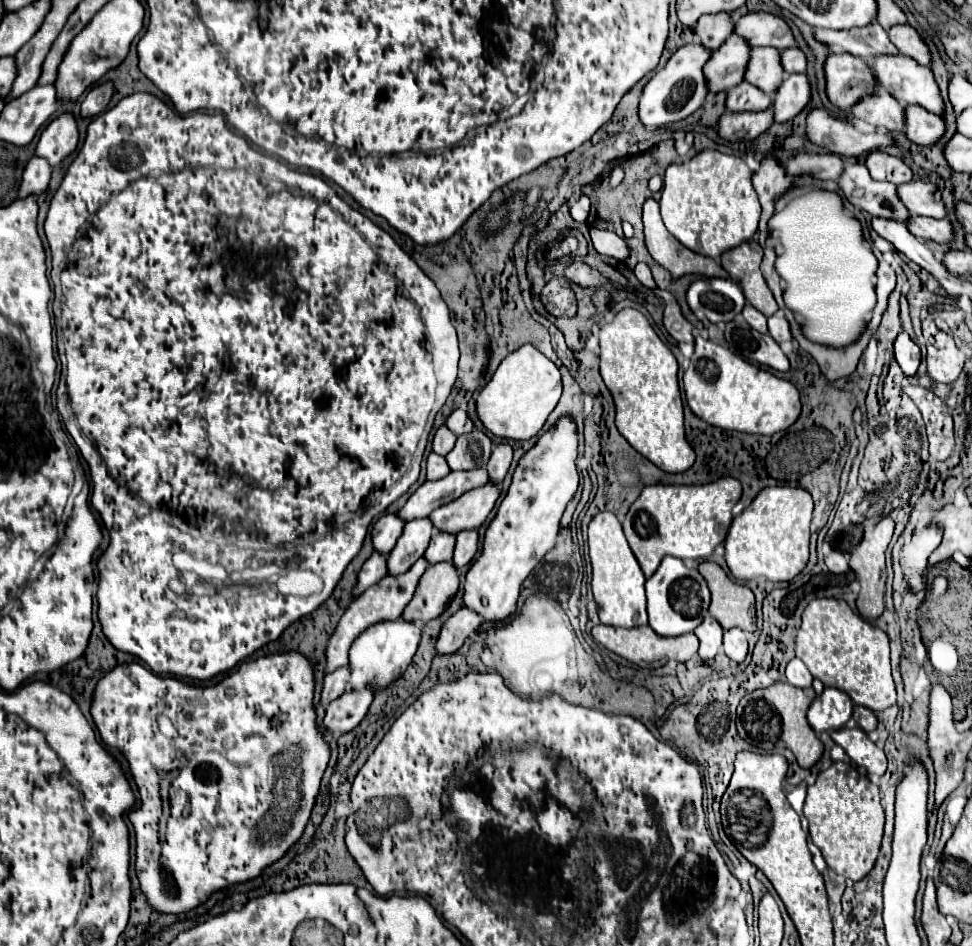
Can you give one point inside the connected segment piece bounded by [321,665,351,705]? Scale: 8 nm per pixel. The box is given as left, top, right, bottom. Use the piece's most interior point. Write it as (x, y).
(335, 683)

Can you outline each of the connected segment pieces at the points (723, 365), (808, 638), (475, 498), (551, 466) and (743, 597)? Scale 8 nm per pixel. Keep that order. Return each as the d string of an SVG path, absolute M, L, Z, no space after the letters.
M703 337L695 339L695 353L685 369L683 383L691 411L721 429L773 435L791 427L801 415L801 395L789 381L743 361L733 351Z
M815 599L807 605L795 653L813 677L821 679L825 687L845 691L857 705L879 713L897 703L887 633L859 617L843 599Z
M487 481L487 485L463 493L449 505L441 505L429 517L439 531L459 533L463 529L477 529L493 511L499 495L501 487L493 481Z
M561 415L521 457L509 493L487 527L483 555L471 565L463 587L463 605L479 611L485 621L499 621L515 611L521 583L543 555L555 547L561 517L579 487L579 471L575 465L577 447L577 425L571 415Z
M713 561L699 565L709 589L711 589L711 615L721 623L725 631L739 627L743 631L757 629L755 617L755 595L749 587L735 583L729 575Z

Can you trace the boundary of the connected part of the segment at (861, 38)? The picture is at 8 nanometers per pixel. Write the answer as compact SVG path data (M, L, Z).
M879 23L867 27L853 27L847 31L825 31L825 29L813 31L817 41L829 45L833 51L841 49L865 61L871 61L881 55L897 55L897 47L889 41L887 31Z

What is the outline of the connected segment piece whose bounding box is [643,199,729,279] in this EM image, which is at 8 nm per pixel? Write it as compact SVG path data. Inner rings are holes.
M647 199L643 205L643 225L645 225L645 245L651 257L671 275L675 277L701 275L723 279L729 277L729 273L715 259L689 251L687 247L679 245L679 241L675 241L671 233L667 233L659 213L659 203L655 199Z

